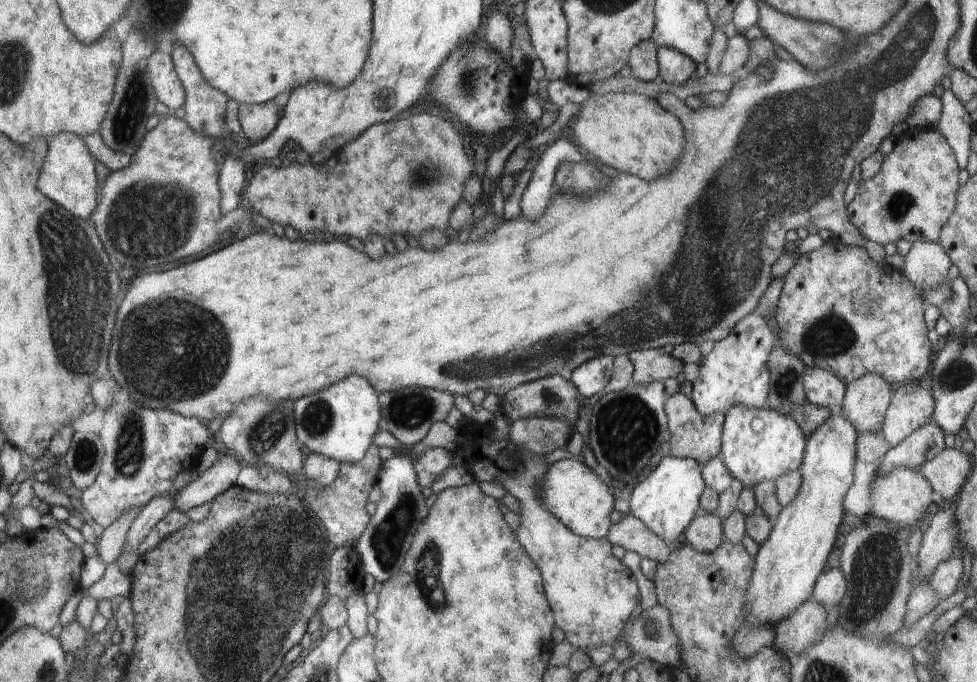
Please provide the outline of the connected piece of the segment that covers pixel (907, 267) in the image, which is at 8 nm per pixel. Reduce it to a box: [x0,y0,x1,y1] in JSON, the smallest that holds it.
[902,241,952,295]

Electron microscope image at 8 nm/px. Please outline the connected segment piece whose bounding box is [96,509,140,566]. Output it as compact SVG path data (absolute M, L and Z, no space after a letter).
M140 509L123 513L116 523L104 529L102 536L100 536L100 542L96 544L100 562L106 566L117 562L125 548L124 542L126 542L130 523L135 519L138 512L140 512Z

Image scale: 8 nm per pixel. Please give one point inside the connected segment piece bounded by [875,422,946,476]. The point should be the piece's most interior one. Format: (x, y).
(927, 442)

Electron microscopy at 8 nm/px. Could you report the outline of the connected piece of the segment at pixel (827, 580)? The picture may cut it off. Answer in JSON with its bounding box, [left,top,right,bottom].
[812,568,846,614]

